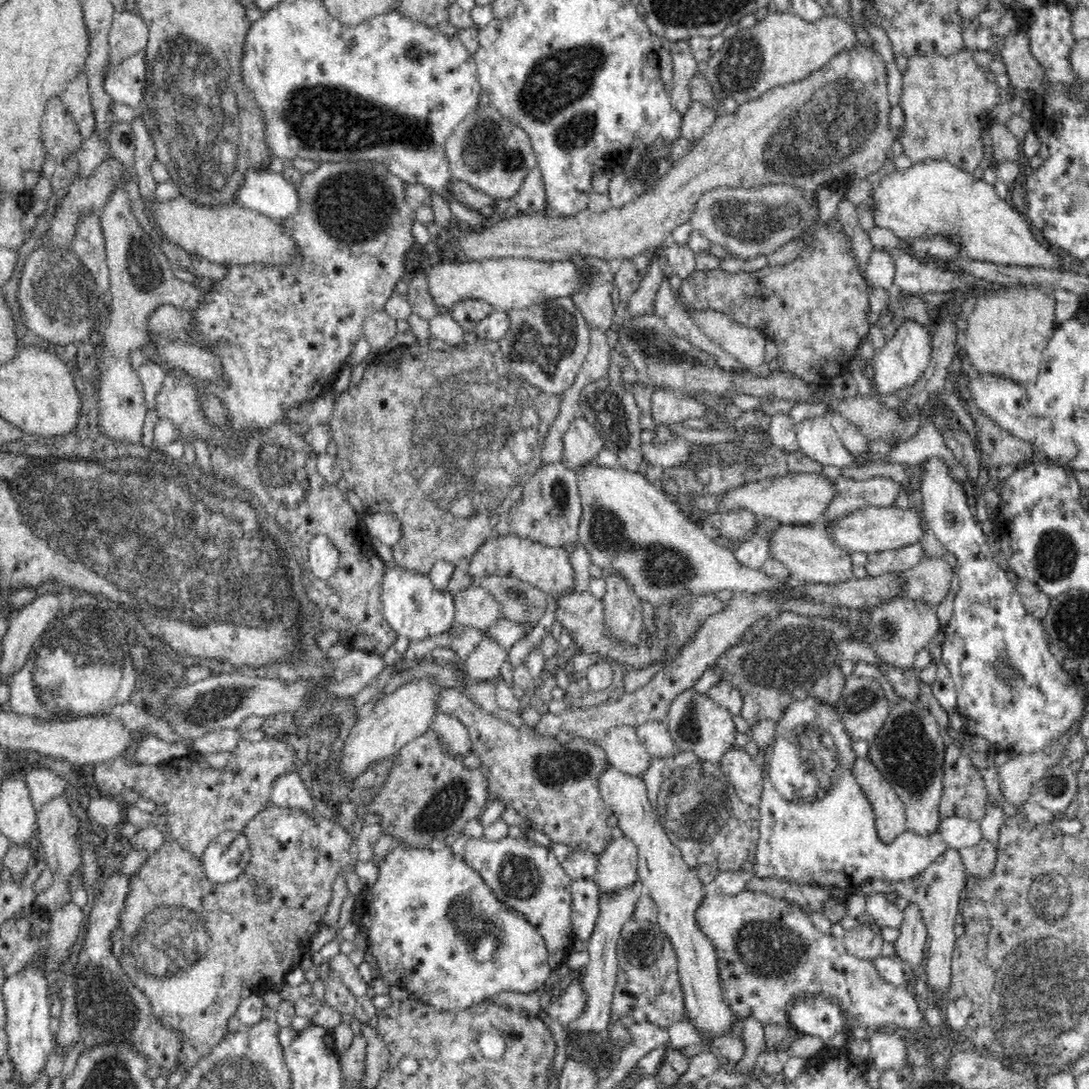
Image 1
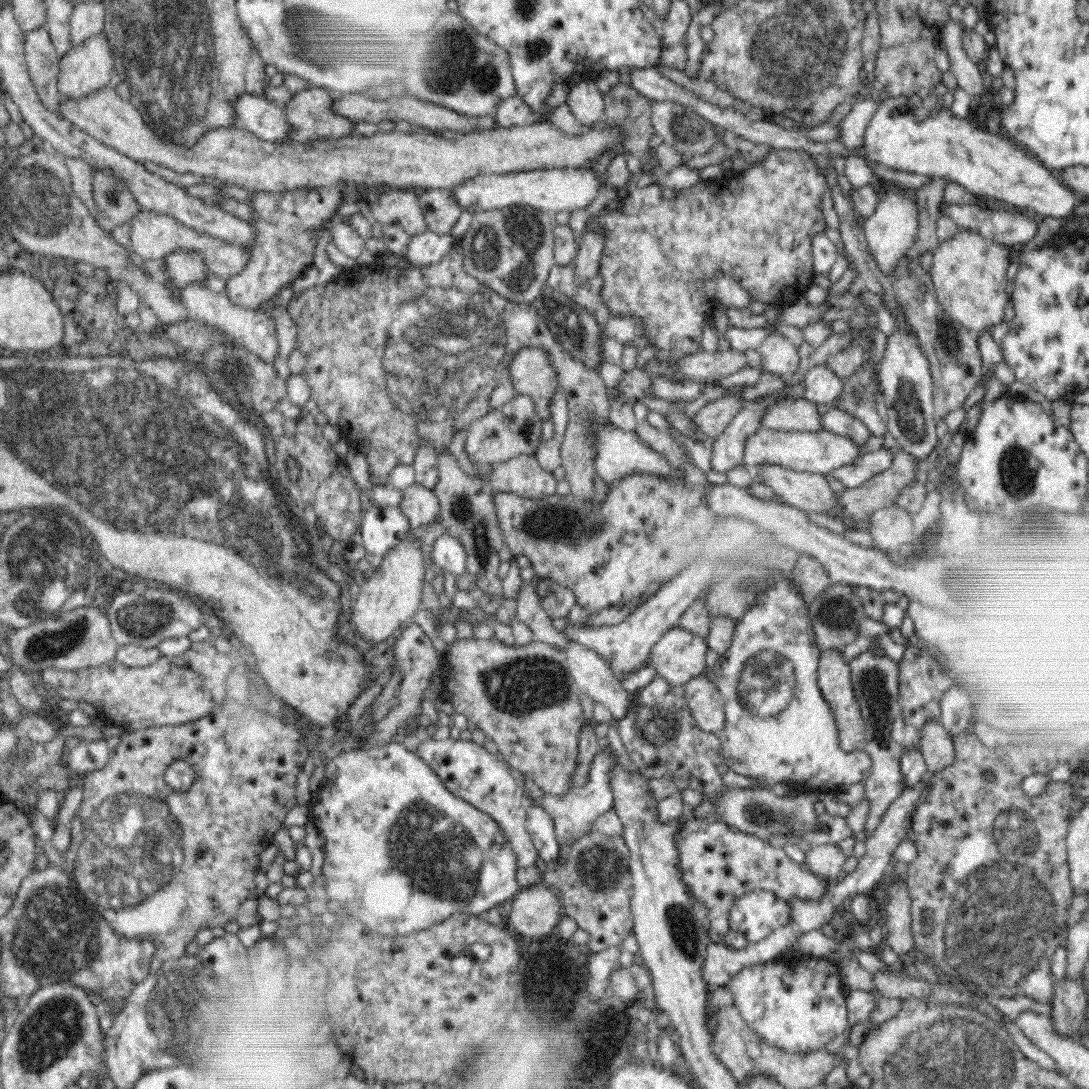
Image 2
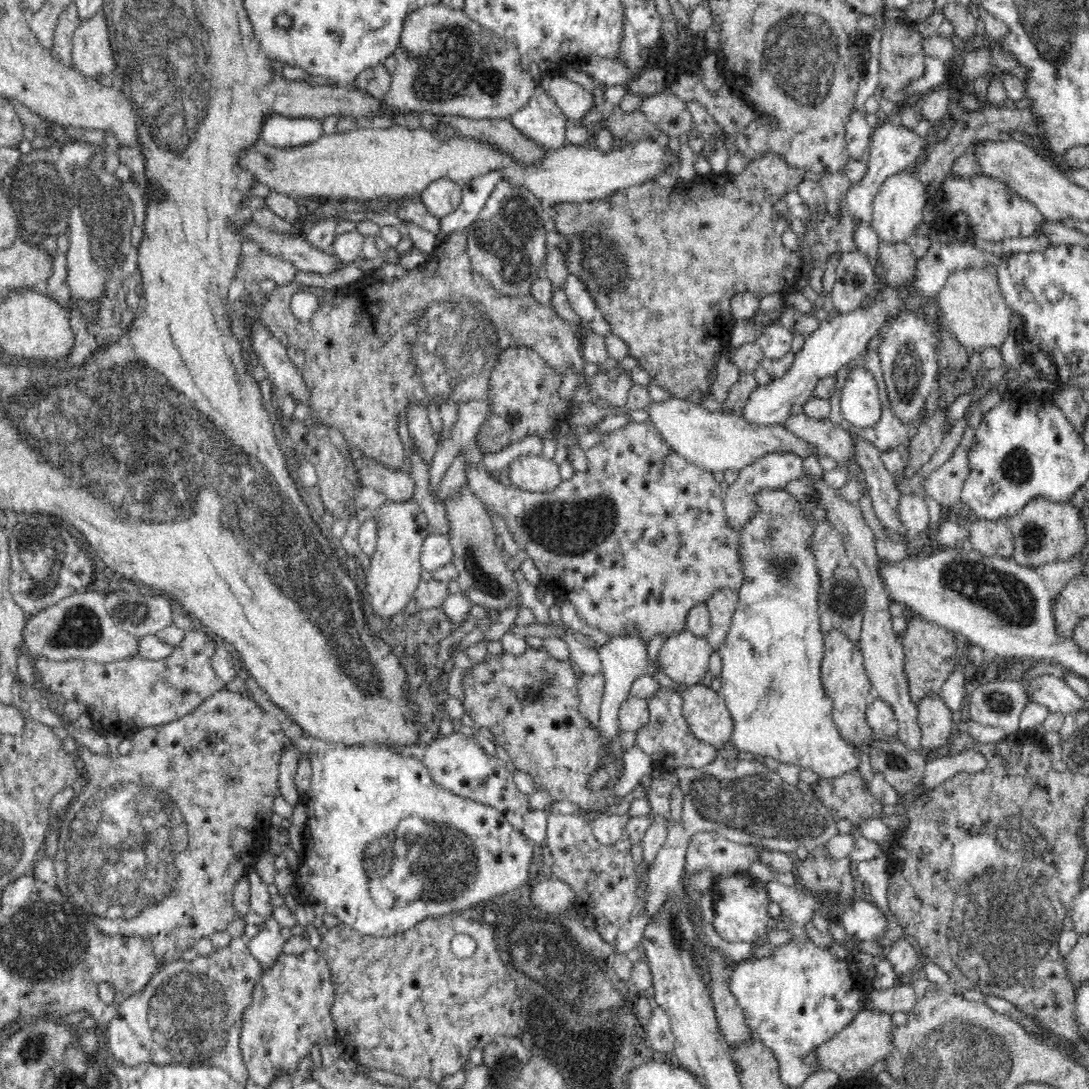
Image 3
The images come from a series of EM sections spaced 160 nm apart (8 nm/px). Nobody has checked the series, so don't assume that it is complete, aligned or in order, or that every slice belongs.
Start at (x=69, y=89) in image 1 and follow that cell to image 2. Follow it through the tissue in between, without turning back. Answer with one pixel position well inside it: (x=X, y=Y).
(x=59, y=11)

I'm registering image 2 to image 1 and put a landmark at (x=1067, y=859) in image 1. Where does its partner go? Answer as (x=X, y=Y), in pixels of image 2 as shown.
(x=1028, y=782)

